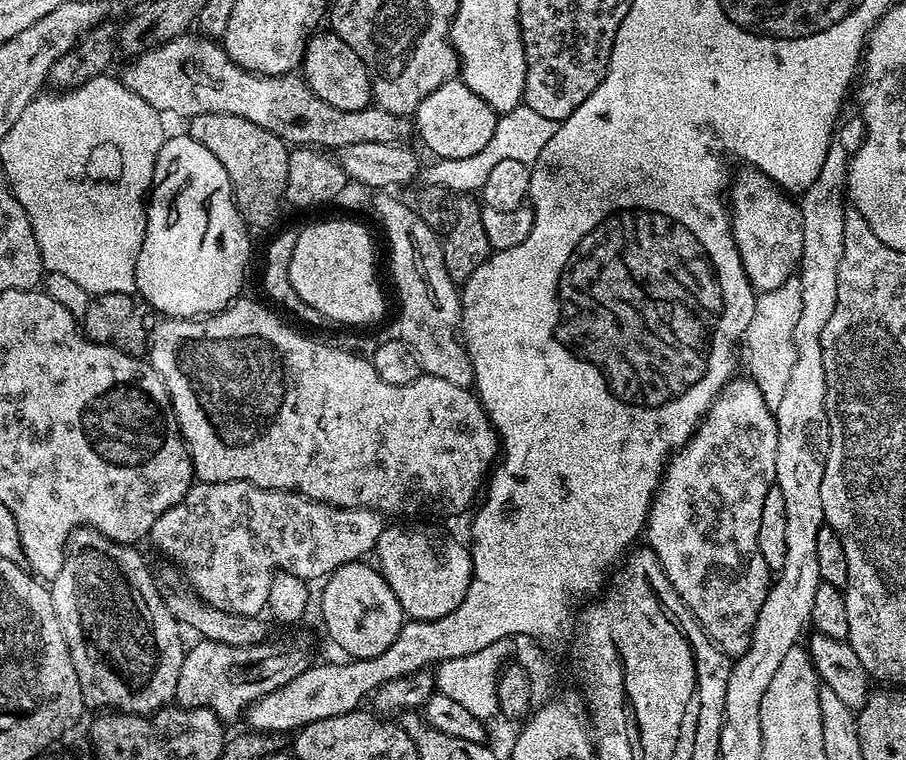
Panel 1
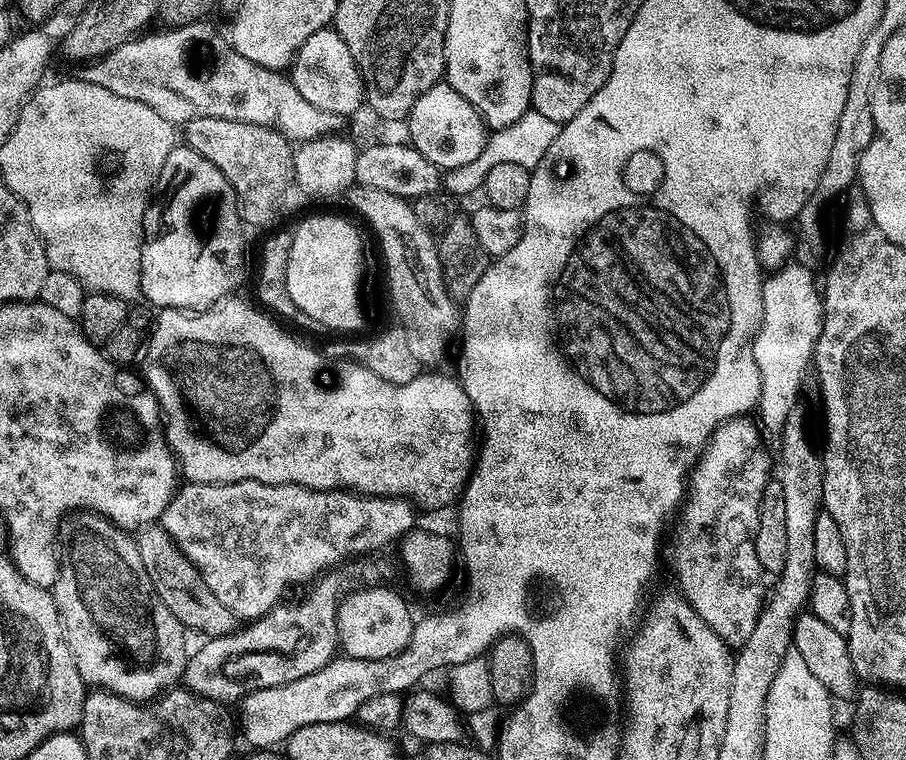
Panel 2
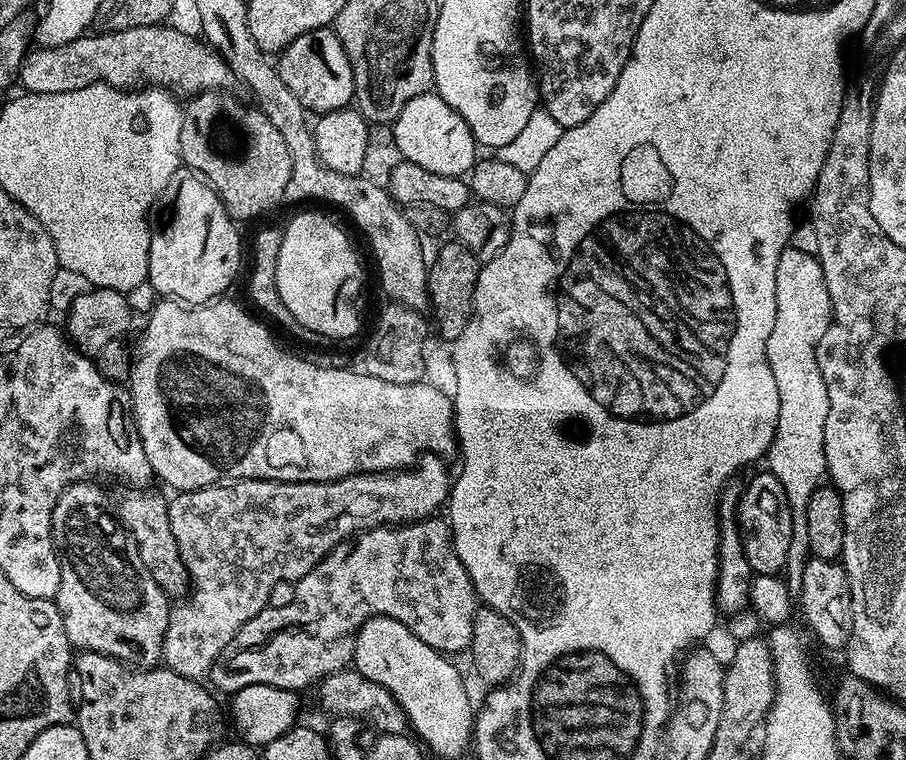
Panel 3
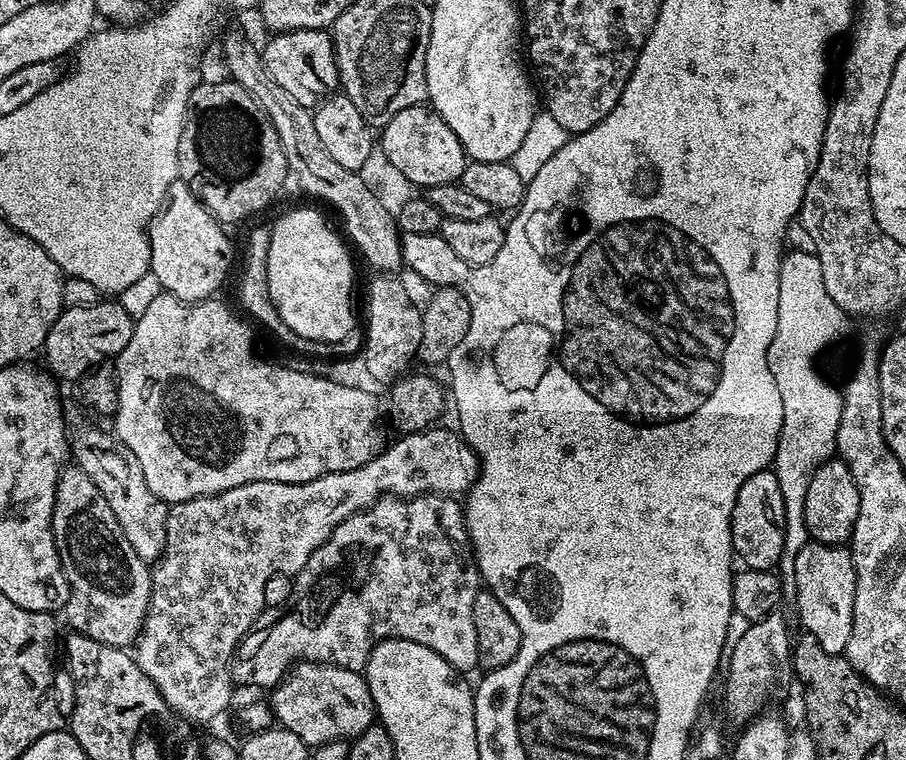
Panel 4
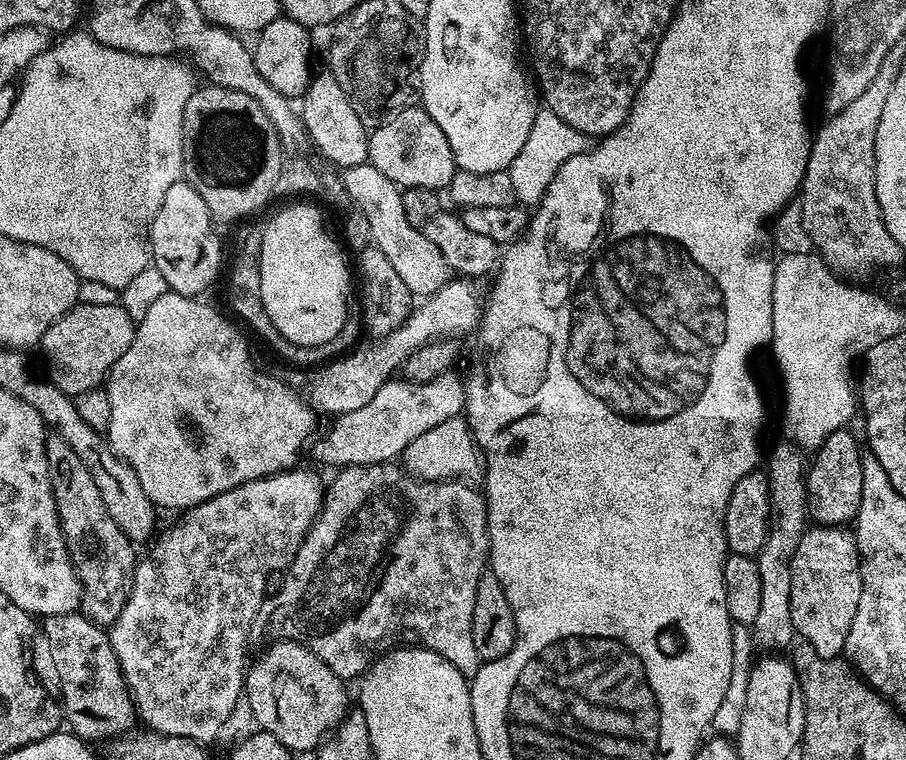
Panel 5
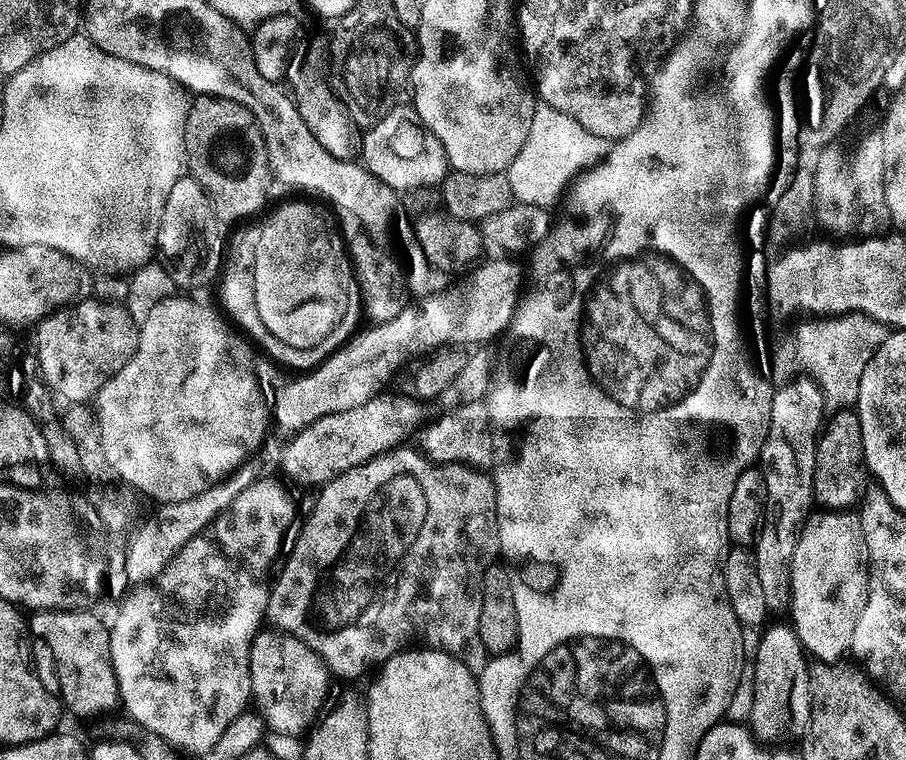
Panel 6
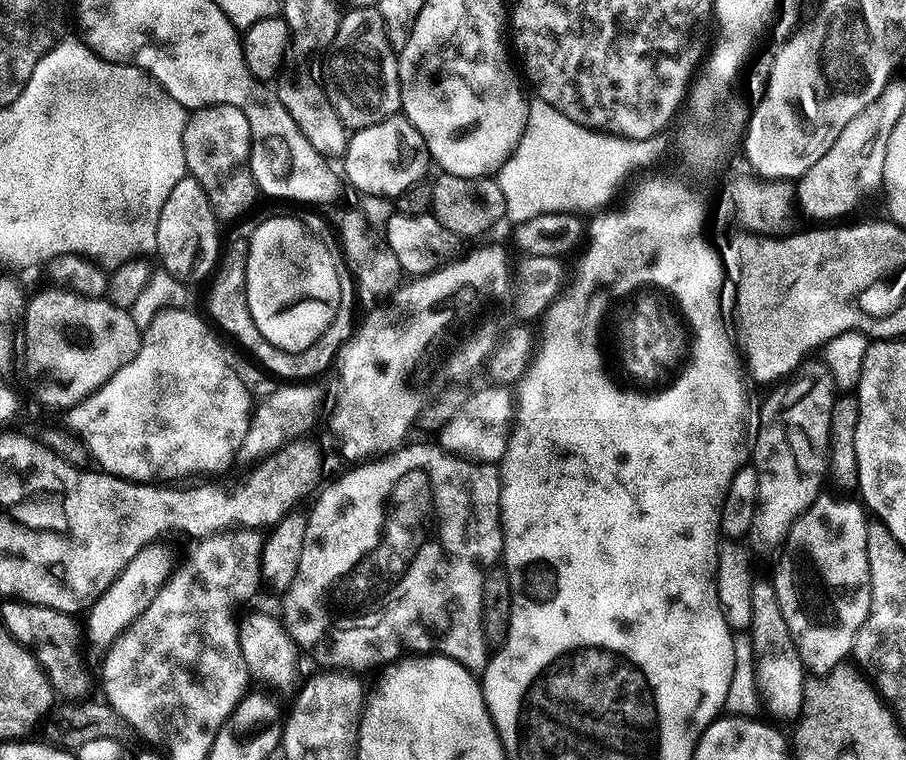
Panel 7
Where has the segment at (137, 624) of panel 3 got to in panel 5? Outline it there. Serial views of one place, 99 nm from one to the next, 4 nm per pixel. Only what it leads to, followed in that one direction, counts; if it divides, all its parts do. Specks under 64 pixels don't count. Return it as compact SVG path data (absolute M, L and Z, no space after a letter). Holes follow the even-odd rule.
M49 435L46 443L48 473L52 479L52 493L56 499L60 529L68 544L72 565L84 588L82 611L95 624L111 626L116 623L128 601L138 555L132 549L135 548L133 541L128 540L114 518L110 518L98 494L98 486L94 486L94 478L90 478L90 470L82 466L82 458L78 458L78 454L74 454L74 450L66 446L61 436Z

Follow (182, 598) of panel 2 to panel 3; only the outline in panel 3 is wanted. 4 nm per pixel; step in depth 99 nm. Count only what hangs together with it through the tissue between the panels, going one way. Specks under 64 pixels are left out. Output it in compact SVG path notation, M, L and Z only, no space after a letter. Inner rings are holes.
M136 486L129 487L125 491L128 493L117 504L114 504L114 515L124 527L125 532L128 533L128 537L134 542L134 546L138 550L138 558L142 558L142 566L146 566L150 578L154 578L154 582L158 582L158 586L164 591L164 595L169 598L183 597L189 591L190 581L186 566L182 562L182 554L178 550L178 542L174 542L174 530L170 530L168 500L165 497L160 497L156 492L144 491L148 490L141 490Z

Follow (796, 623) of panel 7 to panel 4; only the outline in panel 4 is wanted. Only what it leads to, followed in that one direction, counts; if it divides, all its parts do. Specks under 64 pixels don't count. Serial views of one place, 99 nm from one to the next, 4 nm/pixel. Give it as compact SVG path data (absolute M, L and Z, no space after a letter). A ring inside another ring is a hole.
M809 542L802 546L798 558L794 558L794 586L796 587L795 615L800 615L800 624L807 635L812 636L826 650L826 654L841 655L850 642L852 623L854 622L854 594L856 593L856 575L851 551L839 544L818 544Z

